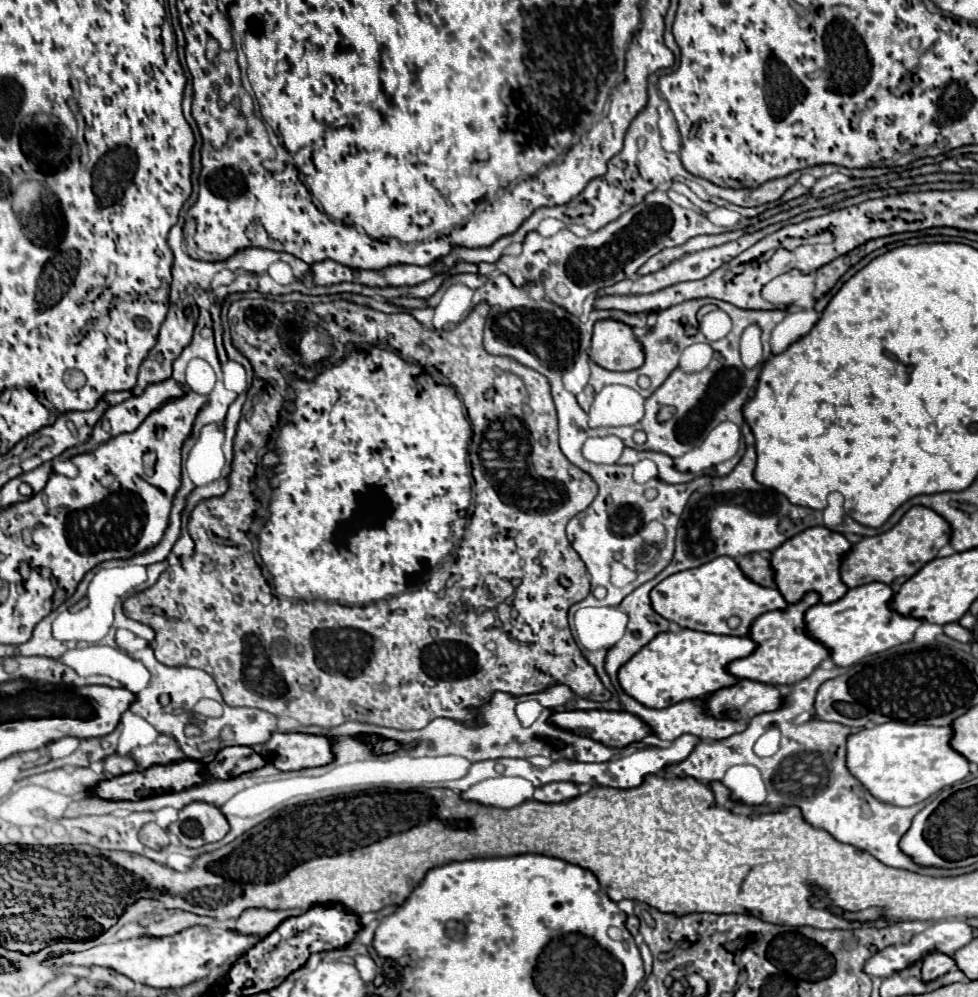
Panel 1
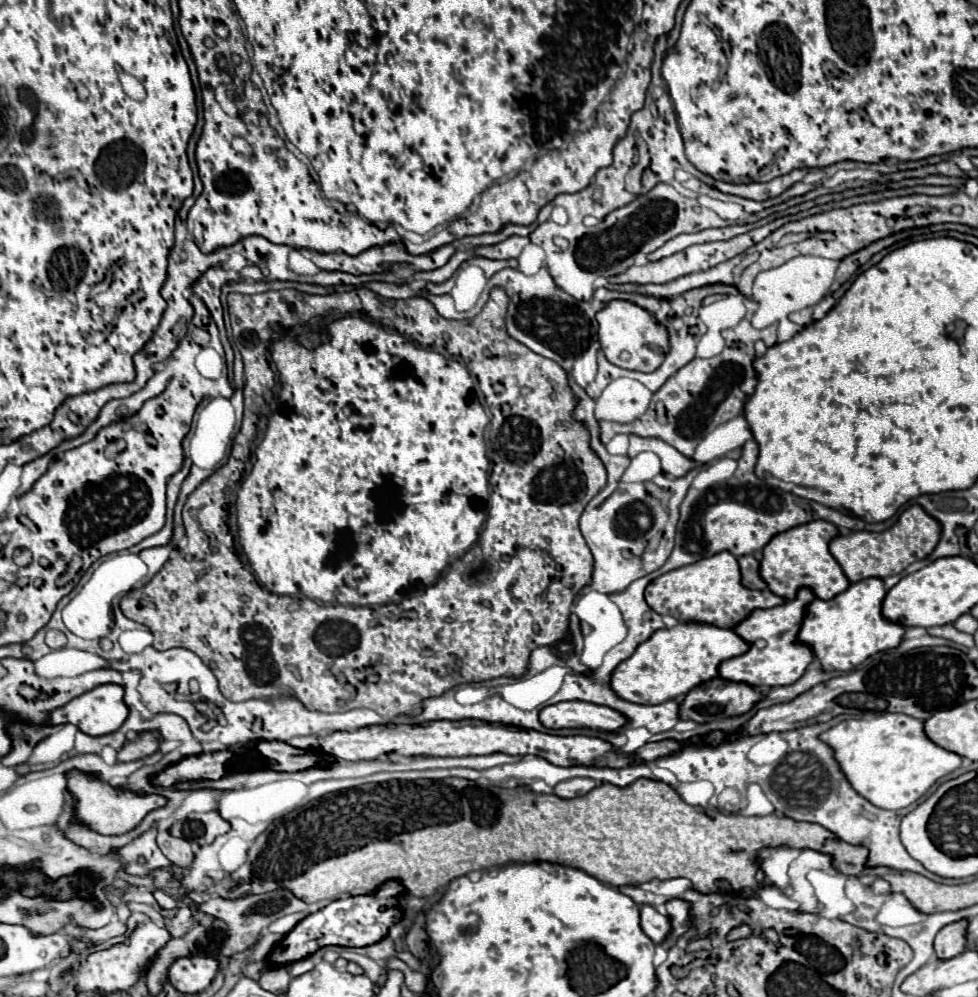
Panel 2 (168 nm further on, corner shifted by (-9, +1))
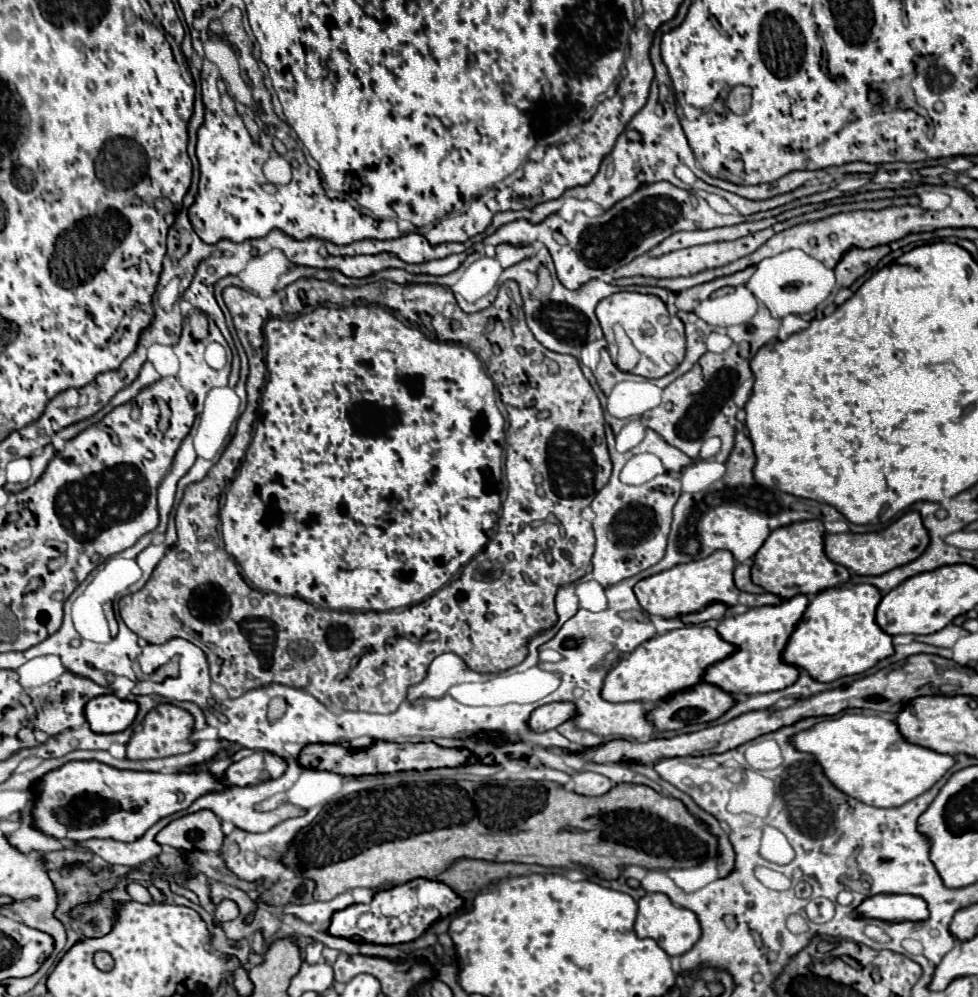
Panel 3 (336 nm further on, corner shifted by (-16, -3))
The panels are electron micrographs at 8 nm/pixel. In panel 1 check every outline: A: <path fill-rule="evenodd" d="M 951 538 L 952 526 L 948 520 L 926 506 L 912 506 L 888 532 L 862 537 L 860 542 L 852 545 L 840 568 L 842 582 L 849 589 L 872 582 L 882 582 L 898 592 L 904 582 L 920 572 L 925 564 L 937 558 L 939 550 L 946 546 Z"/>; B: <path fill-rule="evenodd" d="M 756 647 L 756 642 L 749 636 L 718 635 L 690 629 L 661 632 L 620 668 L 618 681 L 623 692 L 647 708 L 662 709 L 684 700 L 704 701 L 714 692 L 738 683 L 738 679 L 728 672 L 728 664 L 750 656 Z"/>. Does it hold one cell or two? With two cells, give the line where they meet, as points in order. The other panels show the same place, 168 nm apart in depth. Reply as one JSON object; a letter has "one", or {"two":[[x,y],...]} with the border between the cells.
{"A":"one","B":"one"}

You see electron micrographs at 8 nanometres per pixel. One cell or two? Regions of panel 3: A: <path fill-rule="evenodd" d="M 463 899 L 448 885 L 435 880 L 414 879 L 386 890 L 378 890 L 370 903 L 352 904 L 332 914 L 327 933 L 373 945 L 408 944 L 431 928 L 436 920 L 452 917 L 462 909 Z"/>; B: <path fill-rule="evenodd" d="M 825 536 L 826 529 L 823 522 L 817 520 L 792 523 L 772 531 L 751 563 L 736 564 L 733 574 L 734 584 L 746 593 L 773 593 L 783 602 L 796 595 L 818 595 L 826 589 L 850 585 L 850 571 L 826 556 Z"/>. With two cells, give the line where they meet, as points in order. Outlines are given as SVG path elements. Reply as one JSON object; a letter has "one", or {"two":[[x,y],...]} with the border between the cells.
{"A":"one","B":{"two":[[751,563],[750,577],[765,591]]}}

